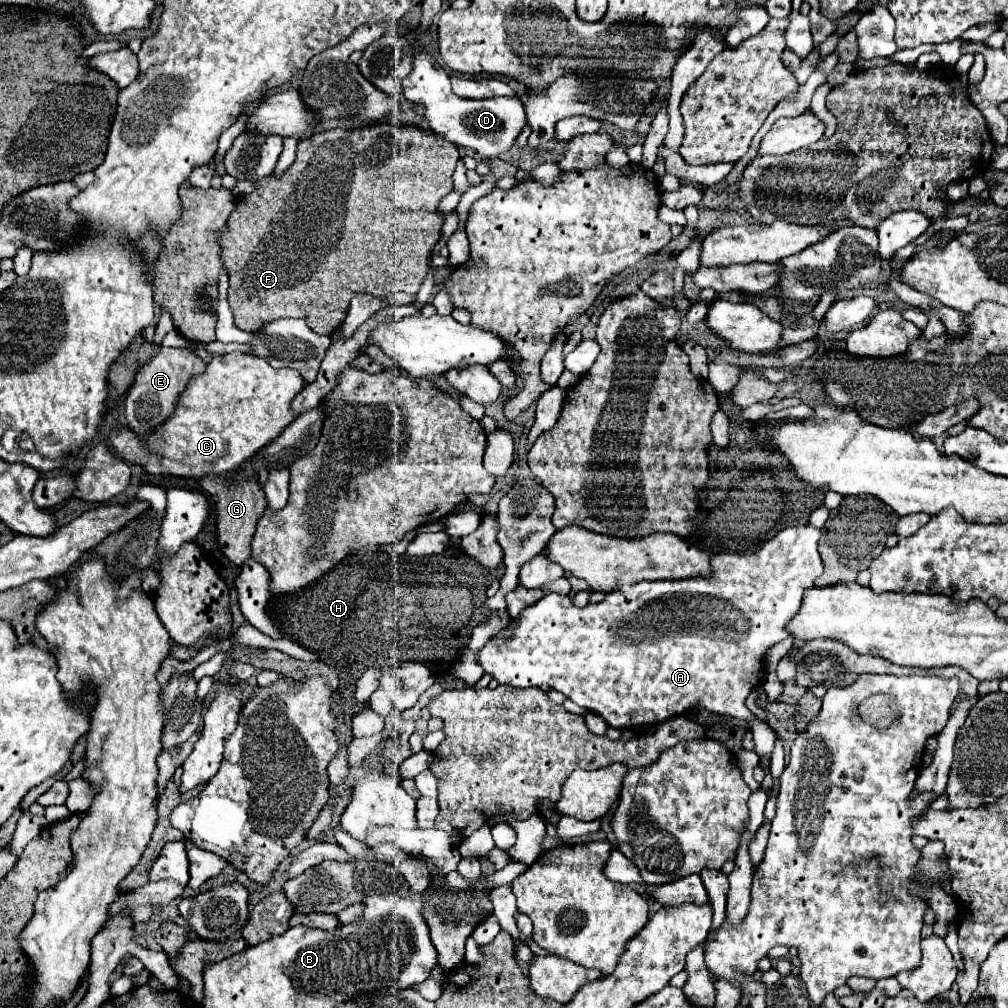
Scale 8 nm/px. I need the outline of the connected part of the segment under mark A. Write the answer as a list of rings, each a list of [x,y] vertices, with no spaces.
[[[810,524],[784,528],[752,554],[724,552],[710,556],[708,576],[620,586],[608,592],[600,604],[588,604],[584,608],[576,608],[570,596],[548,594],[514,620],[512,640],[490,640],[478,652],[480,664],[500,684],[554,688],[578,706],[602,716],[610,728],[624,730],[660,724],[696,706],[720,716],[748,720],[754,751],[762,760],[768,760],[776,734],[744,702],[766,678],[764,654],[790,636],[786,626],[800,610],[804,590],[814,588],[814,580],[822,572],[818,538],[820,530]]]

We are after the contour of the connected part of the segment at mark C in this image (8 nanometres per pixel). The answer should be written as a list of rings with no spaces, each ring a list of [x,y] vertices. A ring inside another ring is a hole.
[[[232,352],[224,356],[214,356],[206,366],[204,374],[190,380],[188,388],[178,400],[174,414],[152,432],[144,442],[130,428],[114,428],[110,432],[110,444],[114,452],[126,462],[134,462],[146,468],[150,474],[172,474],[182,478],[200,478],[226,474],[232,468],[240,466],[244,460],[250,460],[264,444],[274,440],[298,414],[290,408],[296,394],[306,388],[304,378],[292,368],[274,370],[264,358],[254,354]]]

